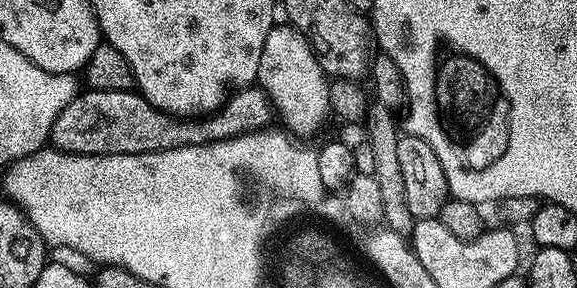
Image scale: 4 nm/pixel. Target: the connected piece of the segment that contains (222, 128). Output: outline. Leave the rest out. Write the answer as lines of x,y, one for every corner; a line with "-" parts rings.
256,84
231,94
214,113
194,118
179,118
176,114
162,112
132,88
85,89
77,93
76,98
62,108
62,116
54,120
50,142
55,149
65,150
68,154
149,154
187,146
205,146
243,134
254,134
271,127
272,116
273,100

